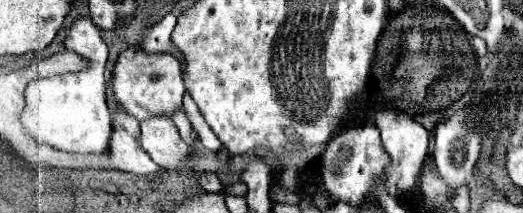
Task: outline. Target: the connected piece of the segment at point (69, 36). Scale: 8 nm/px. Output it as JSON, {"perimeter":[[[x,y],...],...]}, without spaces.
{"perimeter":[[[78,17],[64,37],[64,47],[68,51],[80,53],[88,61],[88,69],[66,73],[50,79],[30,81],[26,87],[26,107],[20,117],[26,133],[38,141],[46,143],[58,151],[100,155],[108,153],[108,137],[112,133],[112,117],[106,105],[106,77],[104,67],[108,59],[108,47],[100,37],[100,29],[88,17]]]}

